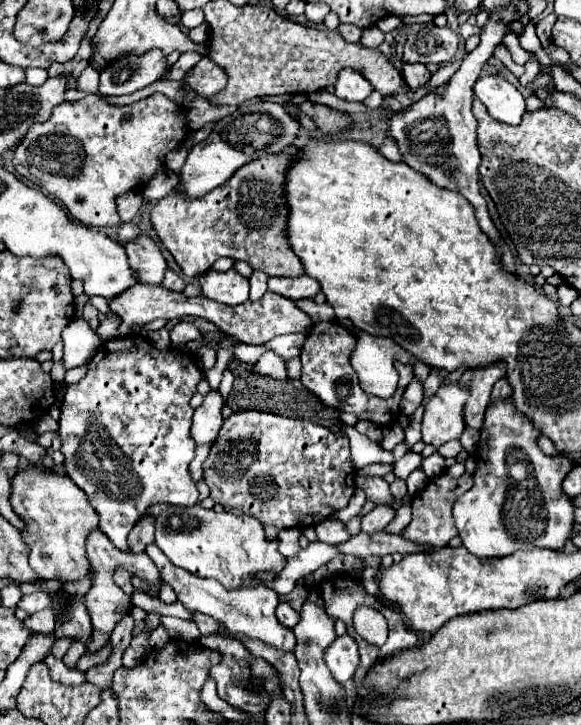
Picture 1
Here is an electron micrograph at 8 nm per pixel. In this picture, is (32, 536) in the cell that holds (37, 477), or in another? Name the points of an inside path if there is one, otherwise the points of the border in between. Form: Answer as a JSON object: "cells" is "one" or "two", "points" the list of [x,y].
{"cells":"one","points":[[39,515],[41,532]]}

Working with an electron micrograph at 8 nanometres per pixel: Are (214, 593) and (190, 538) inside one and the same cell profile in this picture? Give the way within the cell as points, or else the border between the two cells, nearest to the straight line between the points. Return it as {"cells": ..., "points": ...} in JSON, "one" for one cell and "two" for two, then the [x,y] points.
{"cells":"two","points":[[172,564],[175,565],[175,568],[185,569],[195,576],[215,579],[226,589],[234,590],[241,588]]}

